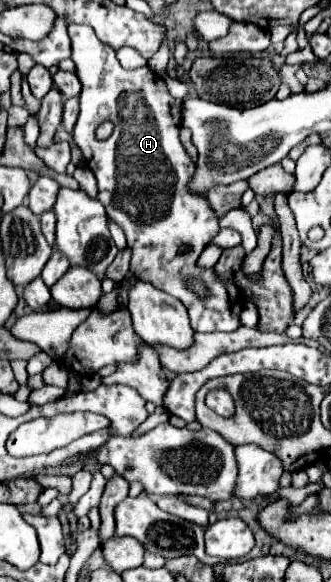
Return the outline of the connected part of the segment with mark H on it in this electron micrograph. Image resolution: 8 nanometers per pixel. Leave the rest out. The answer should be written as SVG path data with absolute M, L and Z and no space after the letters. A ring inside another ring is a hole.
M69 22L67 32L71 38L71 60L75 62L75 74L83 84L79 94L81 112L73 130L73 138L83 152L85 164L93 170L97 178L99 202L105 206L109 220L113 220L127 236L127 244L131 248L131 274L135 274L137 278L147 278L153 286L179 298L183 306L189 310L193 330L221 330L221 332L237 330L241 326L239 314L245 306L241 290L235 286L233 280L217 276L215 268L197 266L201 252L219 232L219 216L209 206L205 194L195 194L187 188L187 182L195 174L195 164L191 162L183 144L179 142L181 100L175 100L169 94L165 80L159 78L151 68L145 66L145 68L125 70L119 64L115 50L109 44L103 44L95 36L93 28ZM105 120L115 124L113 134L107 140L97 140L95 128ZM115 148L121 152L121 158L115 158ZM191 276L205 280L207 288L211 290L211 300L197 300L197 296L185 288L183 282L185 278Z

